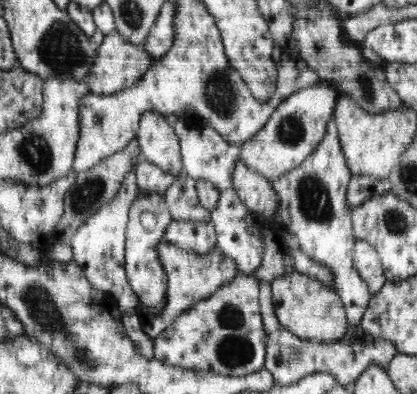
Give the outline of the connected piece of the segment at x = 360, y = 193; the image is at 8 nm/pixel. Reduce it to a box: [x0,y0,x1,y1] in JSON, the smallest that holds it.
[346,175,392,210]

